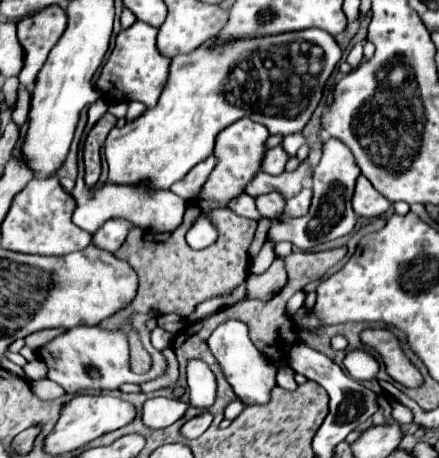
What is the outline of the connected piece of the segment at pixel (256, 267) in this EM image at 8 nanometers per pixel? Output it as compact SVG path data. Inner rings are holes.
M329 139L323 147L323 157L313 175L313 203L311 203L309 213L299 219L291 219L291 217L273 217L271 219L271 229L269 229L267 241L265 241L263 249L259 251L259 255L251 261L249 275L261 275L267 271L267 267L271 265L273 245L279 241L289 241L289 243L297 245L301 251L311 251L319 243L349 235L357 223L357 215L351 207L351 195L353 195L355 179L359 177L359 173L361 171L355 165L355 159L349 153L349 149L339 139Z

